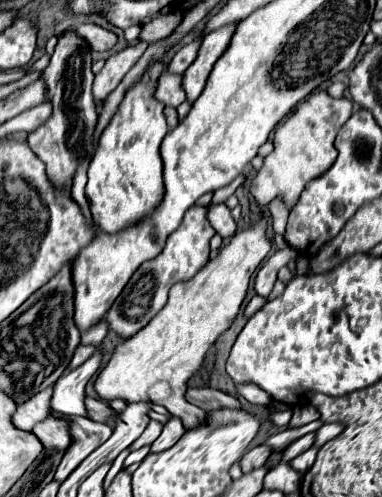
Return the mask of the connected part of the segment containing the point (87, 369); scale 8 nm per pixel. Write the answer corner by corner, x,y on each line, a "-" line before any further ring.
97,346
95,354
83,362
79,368
63,374
57,382
55,382
55,392
51,398
51,408
59,414
69,414
69,416
87,416
85,412
85,386
91,380
91,376
99,370
101,366
101,346

